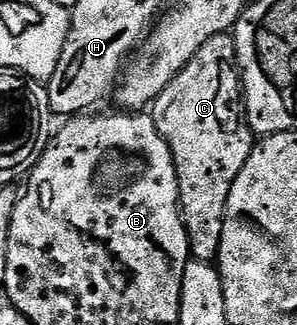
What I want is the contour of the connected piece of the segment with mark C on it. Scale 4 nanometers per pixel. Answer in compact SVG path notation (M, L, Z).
M234 35L211 36L151 103L151 116L175 160L189 253L193 258L213 262L223 240L225 209L231 188L255 145L255 135L243 113L243 87Z

